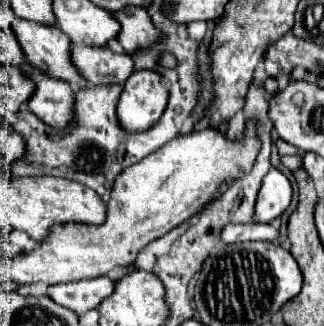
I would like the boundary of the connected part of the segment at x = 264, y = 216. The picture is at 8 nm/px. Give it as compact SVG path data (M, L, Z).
M275 167L265 175L257 205L255 205L255 221L257 223L269 223L275 217L279 217L291 203L291 183L289 179Z

